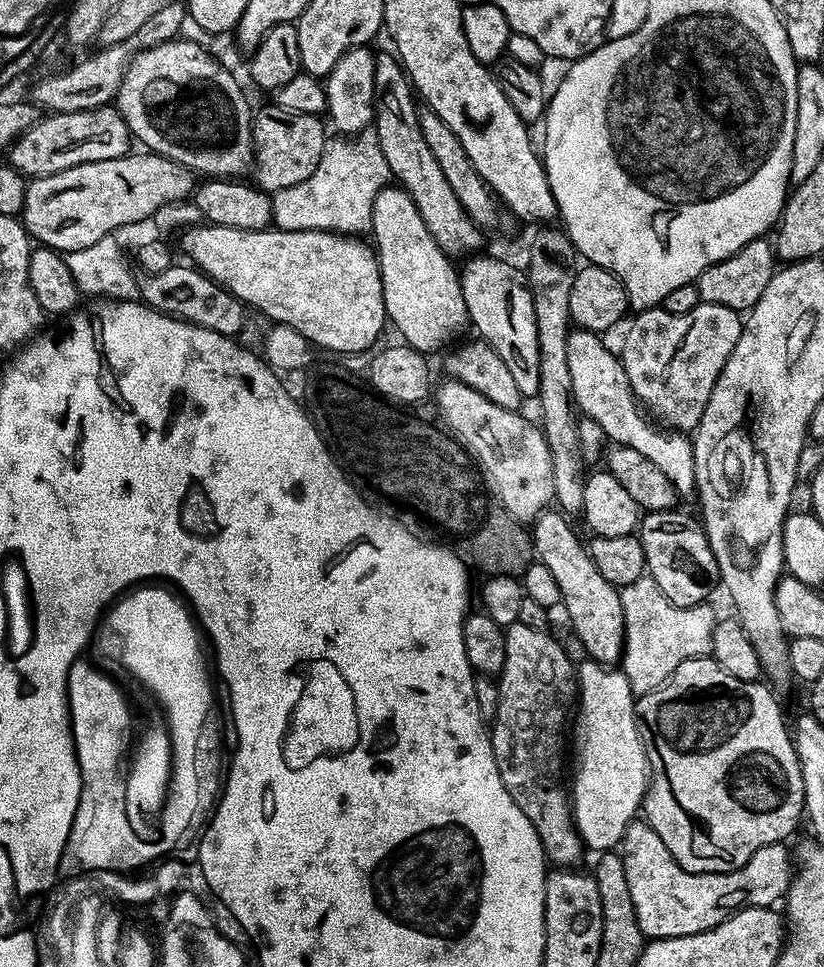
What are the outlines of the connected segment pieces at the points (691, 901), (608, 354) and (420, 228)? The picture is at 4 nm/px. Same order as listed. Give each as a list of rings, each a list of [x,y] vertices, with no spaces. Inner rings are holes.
[[[633,822],[624,835],[622,855],[642,934],[648,940],[702,934],[741,908],[766,908],[775,900],[783,901],[794,875],[794,856],[788,846],[784,842],[762,846],[746,866],[733,872],[687,872],[648,823]]]
[[[569,331],[566,362],[570,362],[572,398],[577,409],[587,419],[598,422],[613,445],[638,450],[638,454],[650,458],[650,462],[654,462],[654,466],[658,466],[658,470],[670,478],[676,493],[681,497],[691,497],[696,491],[691,439],[675,430],[665,430],[645,415],[626,378],[621,357],[617,353],[615,356],[600,340],[603,339],[595,332]]]
[[[389,184],[375,196],[372,207],[372,238],[383,282],[383,304],[387,319],[402,334],[405,344],[417,352],[431,354],[439,348],[447,349],[452,339],[465,327],[469,327],[468,307],[462,294],[462,286],[453,261],[434,242],[434,238],[422,221],[414,200],[402,186]]]

